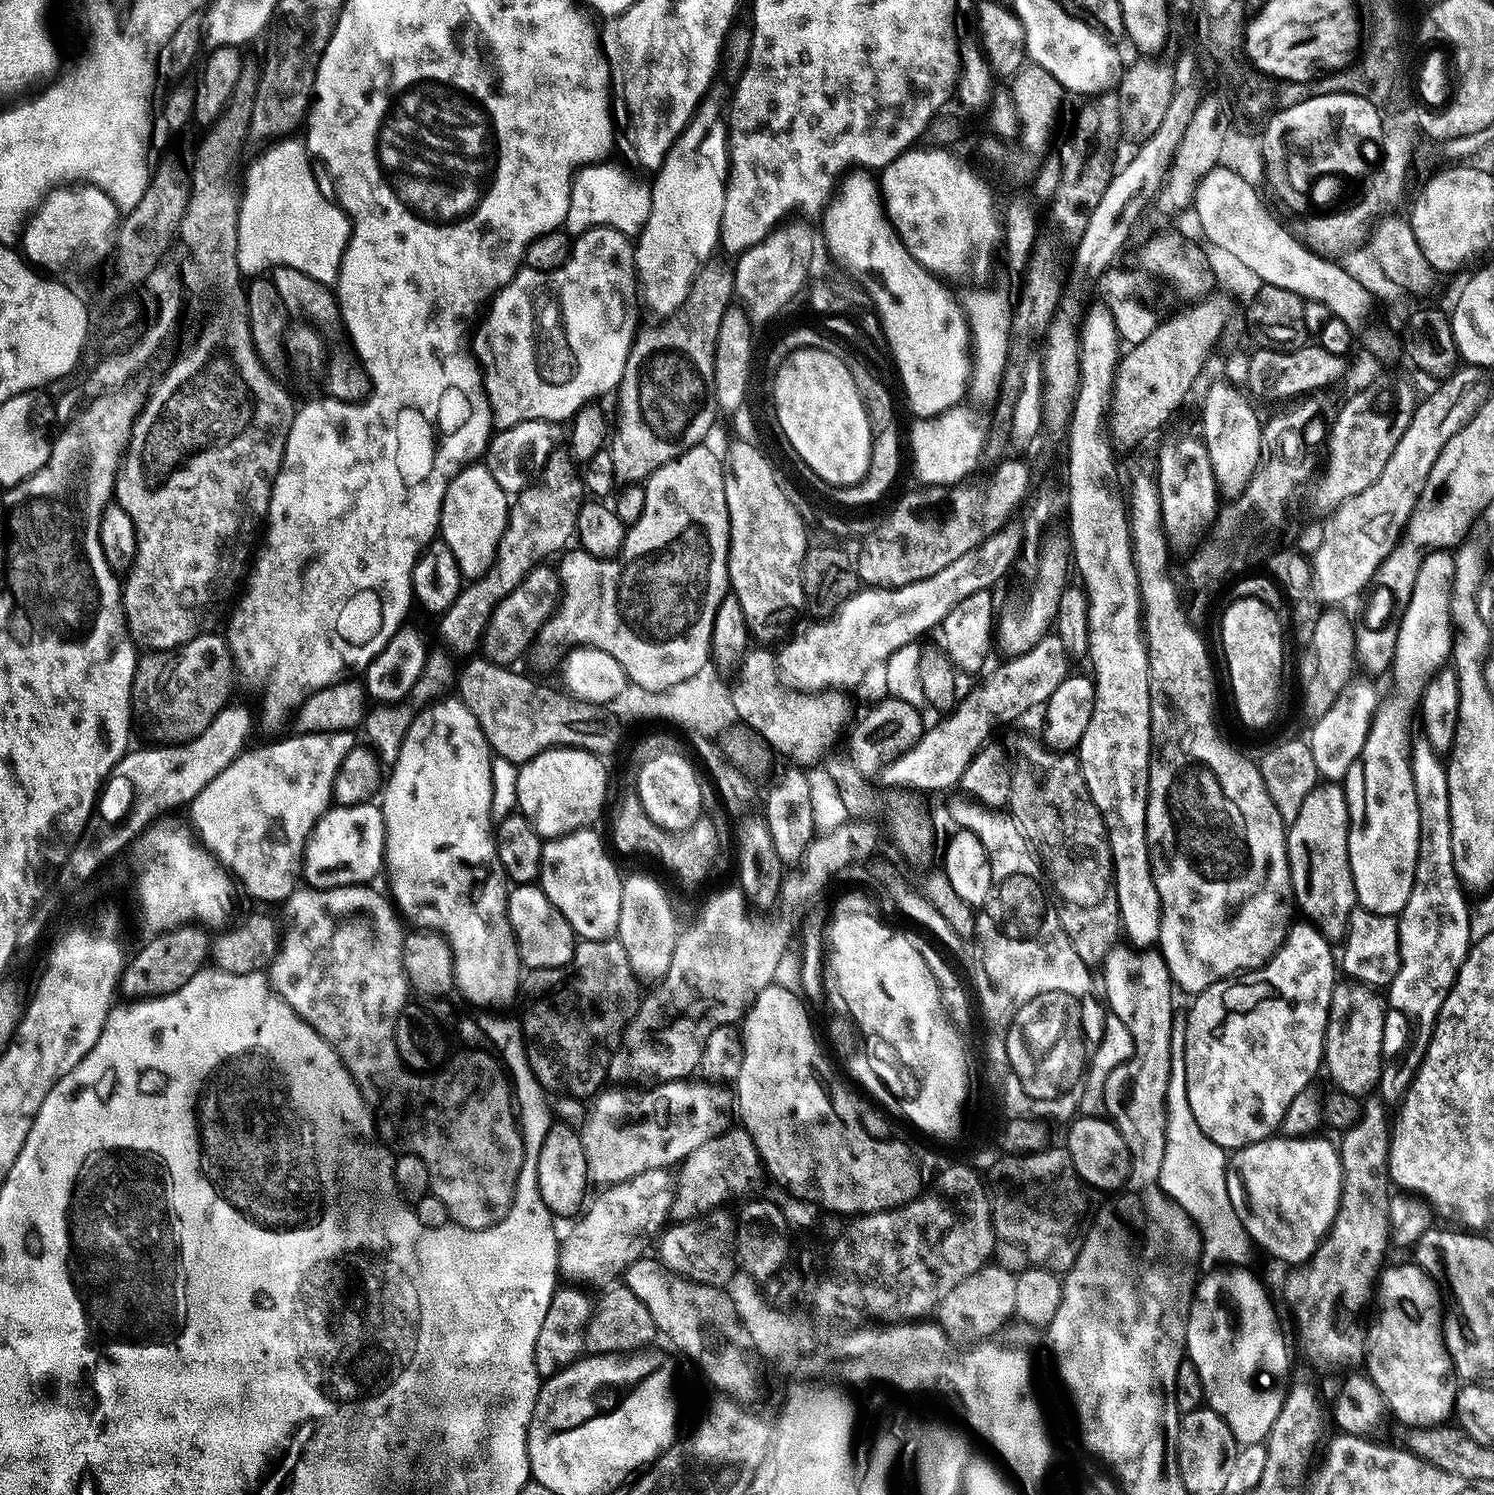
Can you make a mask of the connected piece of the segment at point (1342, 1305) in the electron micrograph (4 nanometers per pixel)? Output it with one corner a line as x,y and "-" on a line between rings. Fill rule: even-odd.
1373,1094
1363,1101
1364,1113
1361,1116
1361,1120
1354,1125
1353,1128
1345,1131
1338,1140
1338,1151
1340,1154
1340,1161
1342,1162
1342,1170
1344,1171
1344,1181
1342,1182
1342,1194
1340,1195
1340,1205
1338,1206
1338,1214
1334,1218
1332,1223
1332,1229
1325,1236
1324,1240
1320,1244
1318,1250
1308,1261
1306,1266
1297,1267
1288,1276
1288,1300
1292,1303
1292,1312
1296,1315
1296,1328
1300,1331
1300,1344
1304,1347
1304,1352
1317,1364
1320,1368
1356,1368
1365,1363
1366,1360
1366,1324
1360,1319
1364,1316
1364,1311
1368,1308
1368,1303
1373,1303
1374,1293
1378,1288
1378,1281
1380,1279
1380,1273
1385,1267
1386,1261
1384,1261
1384,1255
1387,1254
1388,1248
1390,1249
1390,1233
1392,1227
1390,1226
1390,1214
1388,1213
1388,1207
1392,1201
1392,1196
1388,1188
1390,1189
1390,1177
1388,1175
1388,1155
1392,1149
1392,1137
1393,1133
1390,1131
1390,1120
1388,1124
1388,1112
1384,1109
1384,1104
1379,1100
1379,1095

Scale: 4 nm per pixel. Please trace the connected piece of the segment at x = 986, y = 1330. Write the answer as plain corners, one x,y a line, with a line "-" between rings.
995,1262
980,1268
969,1276
960,1276
952,1289
945,1291
936,1305
934,1313
940,1329
947,1334
949,1340
960,1346
972,1346
977,1342
987,1341
1004,1323
1013,1319
1014,1286
1016,1276

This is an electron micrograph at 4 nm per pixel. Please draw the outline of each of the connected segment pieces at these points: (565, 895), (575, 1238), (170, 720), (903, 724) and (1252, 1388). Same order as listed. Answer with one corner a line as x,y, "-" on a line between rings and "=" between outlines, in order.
591,827
579,828
576,832
571,832
565,836
558,836
544,840
538,887
540,887
546,894
546,898
550,898
550,902
554,902
554,906
564,915
566,922
570,922
570,926
576,931
577,937
579,937
580,940
611,940
616,936
616,931
618,930
618,914
622,910
622,886
624,885
624,881
622,879
622,872
619,872
619,870
616,869
615,862
608,857
609,849
606,847
606,844
606,849
604,849
604,844
600,841
599,834
592,831
596,830
593,830
=
667,1168
646,1170
621,1184
609,1184
601,1192
604,1193
593,1204
591,1201
579,1217
580,1224
574,1225
572,1233
565,1240
563,1237
560,1244
559,1275
576,1286
611,1285
623,1277
635,1260
645,1255
644,1247
651,1242
652,1235
654,1240
665,1227
664,1219
669,1219
674,1180
=
218,632
204,633
198,638
170,652
147,651
138,659
135,678
132,683
132,695
140,703
147,702
150,710
150,734
160,744
184,743
193,740
206,730
213,718
227,705
230,694
230,684
234,680
234,665
232,652
227,639
=
884,698
881,704
874,705
857,724
855,721
851,725
847,733
847,736
849,735
847,759
861,774
872,774
868,772
880,774
888,763
906,754
923,738
926,723
924,724
922,716
921,710
915,709
907,702
=
1224,1266
1221,1269
1221,1272
1210,1273
1205,1280
1203,1277
1194,1289
1192,1308
1186,1321
1186,1356
1198,1370
1198,1378
1202,1378
1207,1407
1213,1408
1226,1422
1226,1426
1230,1426
1237,1445
1263,1444
1282,1410
1286,1389
1290,1384
1290,1380
1287,1380
1288,1344
1284,1341
1276,1308
1267,1290
1260,1285
1259,1278
1247,1272
1244,1266

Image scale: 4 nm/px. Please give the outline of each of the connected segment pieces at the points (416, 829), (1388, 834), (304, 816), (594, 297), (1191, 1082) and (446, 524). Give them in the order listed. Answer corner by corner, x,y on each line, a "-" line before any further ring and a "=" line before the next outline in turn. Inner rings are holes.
445,698
437,700
417,711
412,720
410,730
406,730
406,738
400,747
396,763
391,765
386,776
386,783
382,788
382,807
384,809
384,868
388,872
388,888
390,899
399,915
416,930
439,932
448,941
454,962
455,991
461,992
472,1004
477,1004
484,1010
504,1008
512,999
517,999
522,988
522,965
520,963
520,950
516,944
516,935
508,921
508,894
510,881
504,873
502,862
496,853
496,834
494,819
492,820
492,760
494,753
488,747
488,739
482,734
474,714
461,702
459,698
=
1432,550
1422,560
1409,604
1398,616
1400,629
1390,676
1396,679
1396,692
1400,696
1392,696
1377,707
1359,761
1350,766
1342,781
1348,803
1348,849
1356,902
1374,914
1399,917
1414,886
1420,819
1412,773
1414,736
1408,731
1424,688
1449,663
1452,654
1452,579
1455,573
1456,558
1451,551
=
305,732
291,735
274,744
264,744
261,748
249,747
241,752
234,763
226,766
218,778
211,780
193,798
190,805
190,822
199,839
239,883
240,880
244,883
245,890
254,899
276,905
295,892
301,883
304,848
308,845
308,838
322,814
333,803
335,776
339,774
343,759
358,744
352,732
=
592,228
573,239
572,253
568,255
568,261
561,268
553,272
539,272
527,266
521,267
516,277
492,298
486,310
488,317
485,318
484,325
480,328
478,356
482,361
484,389
492,404
492,414
497,429
510,428
516,423
527,420
551,422
565,420
568,422
584,404
600,398
596,396
604,396
607,392
612,394
617,391
623,371
630,365
630,357
634,352
634,341
638,331
638,323
636,324
638,279
633,249
633,241
624,233
613,228
-
542,286
546,288
552,286
560,294
564,320
570,322
568,330
578,340
584,340
584,362
576,360
572,356
572,348
566,346
566,352
572,358
568,362
572,362
572,366
552,364
554,382
548,382
548,376
536,376
534,358
528,354
532,350
530,340
522,338
522,336
530,336
530,326
526,326
526,306
530,306
530,300
534,298
530,294
536,294
536,290
542,292
=
1296,922
1293,923
1292,927
1288,930
1288,937
1284,939
1283,946
1268,960
1268,963
1264,965
1263,968
1254,968
1251,972
1246,972
1237,975
1235,979
1229,982
1227,979
1215,980
1213,984
1206,990
1195,993
1192,1005
1188,1008
1188,1017
1184,1022
1186,1026
1186,1046
1184,1047
1184,1061
1186,1062
1186,1072
1187,1072
1187,1090
1188,1090
1188,1101
1190,1102
1190,1108
1194,1110
1194,1122
1198,1122
1198,1126
1202,1126
1202,1134
1206,1134
1206,1138
1210,1138
1212,1142
1218,1145
1218,1147
1225,1150
1235,1150
1238,1148
1245,1148
1247,1144
1253,1144
1259,1140
1269,1139
1283,1125
1284,1115
1286,1110
1294,1102
1294,1098
1298,1098
1298,1094
1302,1094
1309,1087
1308,1084
1316,1076
1316,1071
1321,1071
1322,1065
1324,1064
1324,1035
1326,1034
1326,1026
1328,1025
1328,1011
1330,1010
1330,1002
1332,1001
1331,992
1335,990
1338,983
1338,977
1336,977
1336,972
1338,976
1338,960
1334,955
1332,956
1333,945
1326,939
1326,937
1321,934
1313,924
1307,922
=
473,462
454,477
446,490
440,511
439,535
446,546
450,546
460,567
460,575
468,582
480,579
494,567
500,540
508,529
510,496
508,500
503,486
492,477
491,470
482,465

